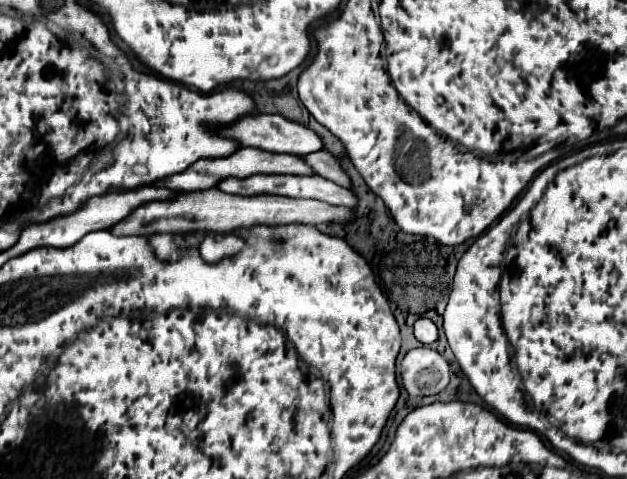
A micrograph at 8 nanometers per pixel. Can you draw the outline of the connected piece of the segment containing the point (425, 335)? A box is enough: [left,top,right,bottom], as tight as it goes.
[414,318,438,346]

